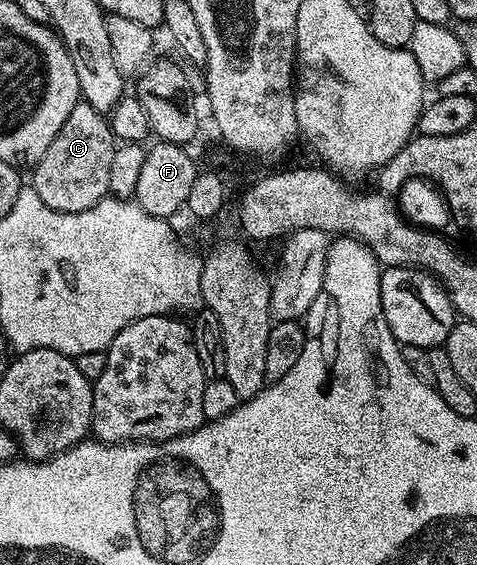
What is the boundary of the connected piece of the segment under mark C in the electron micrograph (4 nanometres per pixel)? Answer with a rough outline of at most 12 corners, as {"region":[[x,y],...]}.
{"region":[[80,101],[32,168],[52,210],[110,194],[108,118]]}

